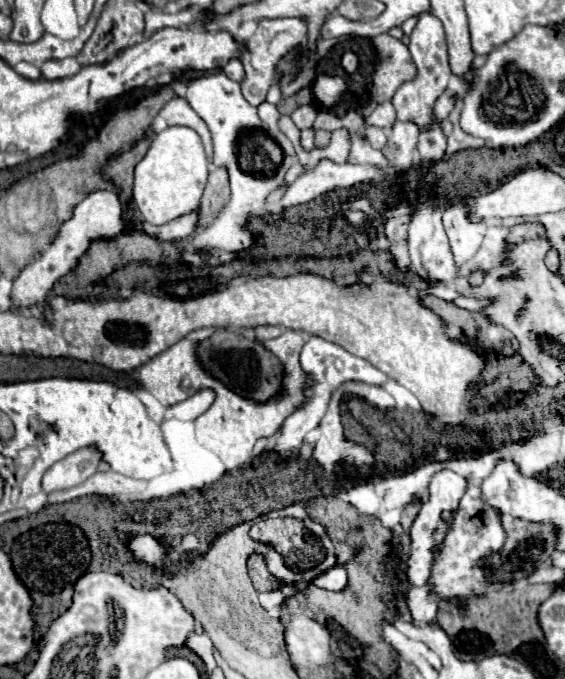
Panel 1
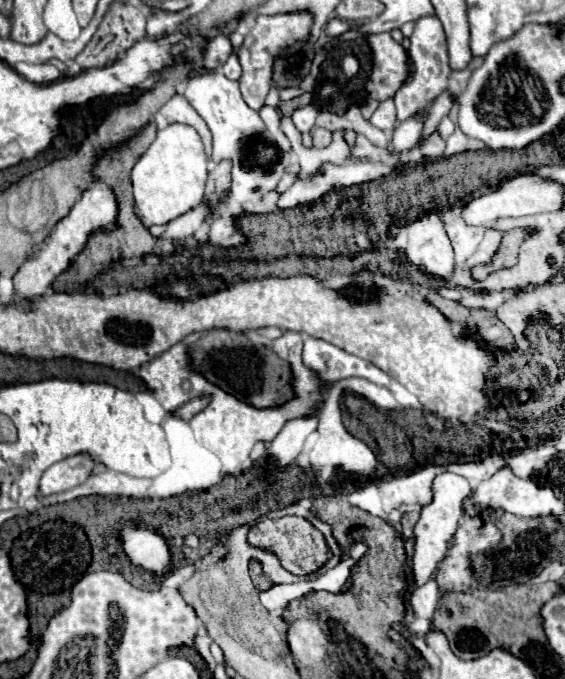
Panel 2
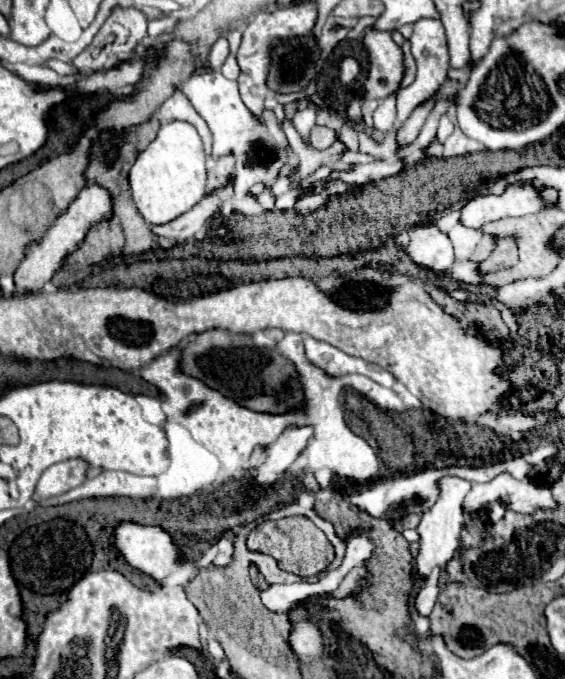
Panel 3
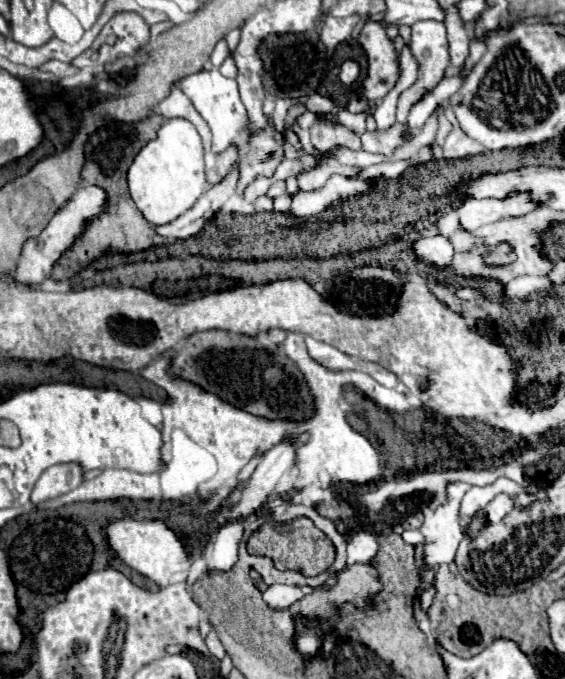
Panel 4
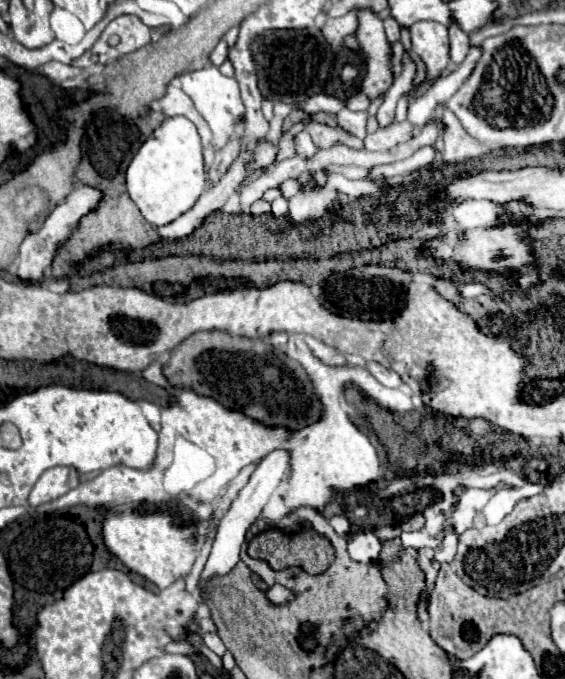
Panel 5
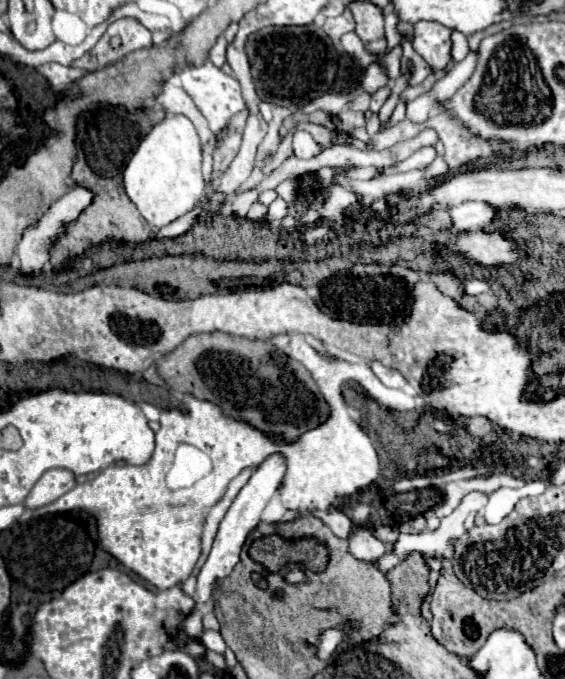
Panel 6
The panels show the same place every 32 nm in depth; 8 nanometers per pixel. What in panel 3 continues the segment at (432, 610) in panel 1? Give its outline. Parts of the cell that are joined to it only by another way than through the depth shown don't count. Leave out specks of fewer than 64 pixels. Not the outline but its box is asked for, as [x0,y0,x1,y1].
[416,568,438,616]

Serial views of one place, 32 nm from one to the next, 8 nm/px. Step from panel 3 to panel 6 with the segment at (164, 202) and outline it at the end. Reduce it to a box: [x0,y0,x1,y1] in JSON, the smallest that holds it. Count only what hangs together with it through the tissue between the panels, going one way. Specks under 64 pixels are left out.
[124,114,206,228]

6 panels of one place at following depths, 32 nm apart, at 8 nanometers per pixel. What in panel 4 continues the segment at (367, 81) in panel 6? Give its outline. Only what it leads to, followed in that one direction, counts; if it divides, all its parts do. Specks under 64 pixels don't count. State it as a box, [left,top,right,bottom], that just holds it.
[358,16,398,100]

